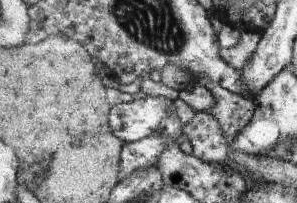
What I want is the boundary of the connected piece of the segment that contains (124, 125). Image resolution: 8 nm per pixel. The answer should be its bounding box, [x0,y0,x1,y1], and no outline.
[111,96,172,144]

